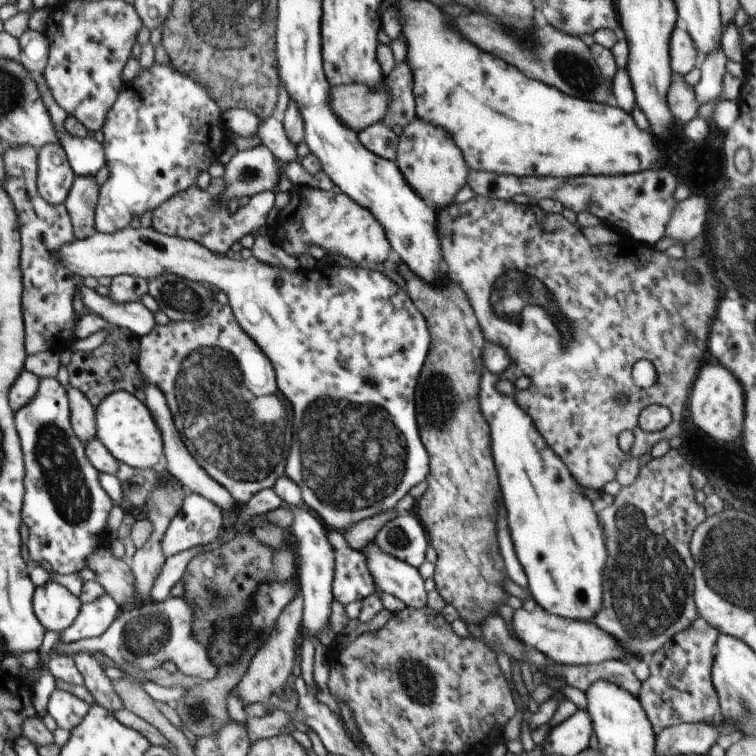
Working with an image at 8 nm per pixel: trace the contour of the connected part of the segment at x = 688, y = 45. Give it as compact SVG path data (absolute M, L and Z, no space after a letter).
M674 27L670 36L670 64L675 77L686 76L698 62L698 50L686 30Z

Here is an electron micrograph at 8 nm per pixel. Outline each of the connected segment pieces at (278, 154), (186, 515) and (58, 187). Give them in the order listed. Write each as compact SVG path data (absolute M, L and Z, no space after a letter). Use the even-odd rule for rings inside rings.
M276 118L260 121L257 129L263 145L276 158L286 163L295 161L296 145L290 143L286 137L283 125Z
M188 494L180 515L171 518L161 541L163 556L204 546L217 540L222 532L221 509L201 495Z
M48 144L37 152L38 192L49 204L60 205L66 201L76 176L62 146Z

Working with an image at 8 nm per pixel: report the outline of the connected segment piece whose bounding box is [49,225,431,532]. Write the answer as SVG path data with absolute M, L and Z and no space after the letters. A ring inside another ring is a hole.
M131 225L125 231L112 235L96 231L89 238L76 238L51 253L49 260L60 262L61 271L83 280L117 275L150 280L171 273L190 281L205 282L217 292L226 293L235 320L271 361L278 390L294 408L291 452L284 475L298 486L302 506L314 513L330 532L342 532L360 520L392 509L429 474L429 457L416 422L414 390L418 388L430 351L431 337L426 320L405 290L382 272L354 266L339 268L337 264L313 270L299 267L298 271L289 272L259 262L254 256L248 260L234 260L229 254L216 255L197 241L170 237L152 227L138 225Z

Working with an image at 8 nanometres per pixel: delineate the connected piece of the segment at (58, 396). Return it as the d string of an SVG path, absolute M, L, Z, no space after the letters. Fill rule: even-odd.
M43 377L37 394L20 410L16 410L15 424L25 452L25 508L23 518L30 529L28 555L33 565L48 562L55 574L69 575L86 568L89 555L97 547L106 546L104 526L112 500L98 484L98 472L85 456L84 443L73 432L72 407L66 388L54 377Z

